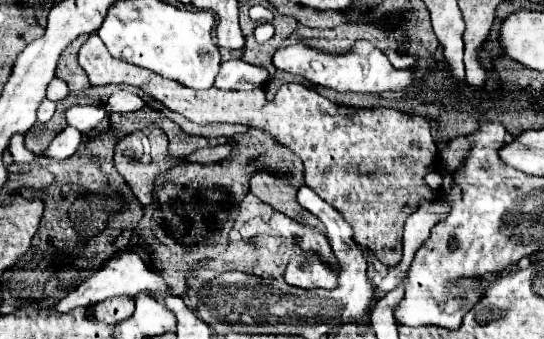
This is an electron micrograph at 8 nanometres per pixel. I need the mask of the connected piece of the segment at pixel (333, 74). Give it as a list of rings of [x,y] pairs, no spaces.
[[[356,41],[352,51],[344,55],[330,55],[322,51],[314,51],[300,43],[278,49],[274,53],[272,65],[280,71],[288,71],[294,75],[302,75],[306,81],[322,87],[330,87],[336,91],[362,91],[362,93],[382,93],[384,91],[404,91],[416,87],[416,75],[408,69],[394,69],[388,57],[376,49],[368,41]]]

